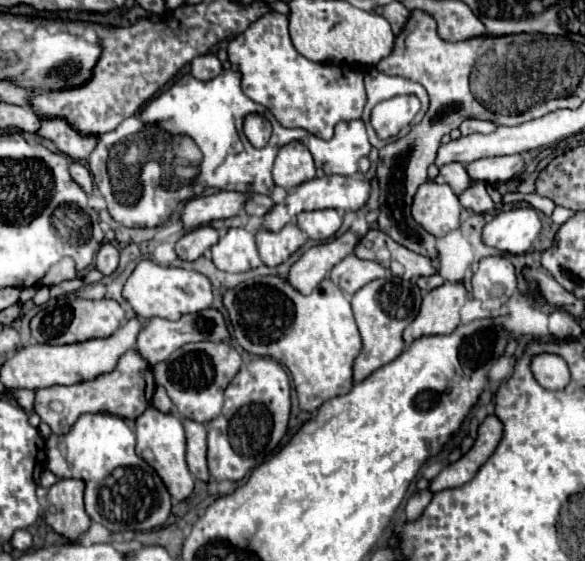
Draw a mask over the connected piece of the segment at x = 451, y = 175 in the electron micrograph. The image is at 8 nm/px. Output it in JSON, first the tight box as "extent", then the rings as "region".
{"extent":[434,162,472,194],"region":[[[450,162],[446,166],[440,168],[440,174],[434,180],[436,184],[448,184],[456,194],[460,194],[462,190],[468,188],[468,184],[472,182],[464,170],[464,164],[458,162]]]}

